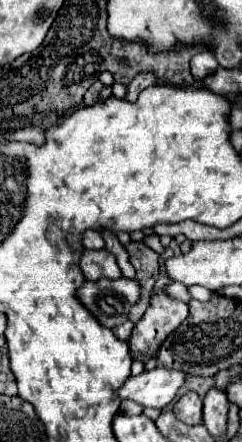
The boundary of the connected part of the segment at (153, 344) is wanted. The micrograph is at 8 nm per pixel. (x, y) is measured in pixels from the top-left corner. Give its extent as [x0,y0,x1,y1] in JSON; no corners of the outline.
[128,288,188,358]

